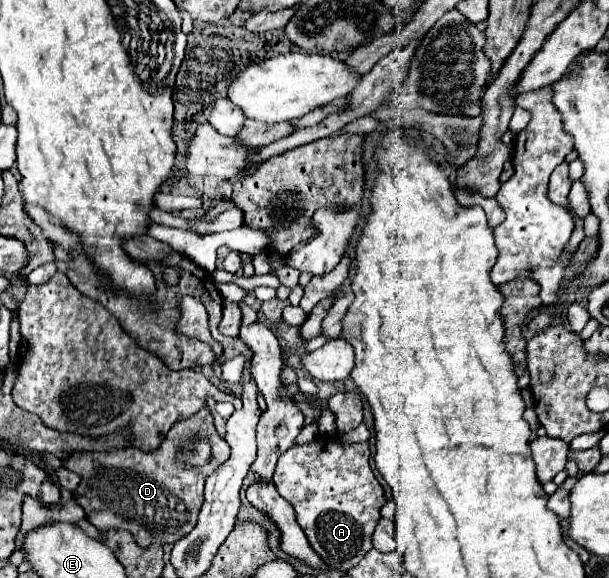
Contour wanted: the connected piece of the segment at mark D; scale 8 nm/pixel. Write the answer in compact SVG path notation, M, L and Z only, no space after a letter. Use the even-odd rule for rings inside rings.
M202 408L200 412L178 420L170 428L164 444L152 454L144 454L136 448L110 448L106 452L70 452L68 456L62 458L62 466L70 468L72 472L76 472L82 478L78 488L72 494L74 494L76 504L80 504L84 508L86 518L98 530L110 530L110 528L126 530L134 536L134 540L140 548L148 548L156 542L158 544L174 544L196 526L198 512L204 502L206 476L212 474L220 464L224 464L228 460L228 456L230 456L228 442L218 434L212 412L208 408ZM198 440L208 440L208 444L212 448L210 460L204 466L190 466L190 464L178 460L180 454L188 452L188 442L198 442Z

